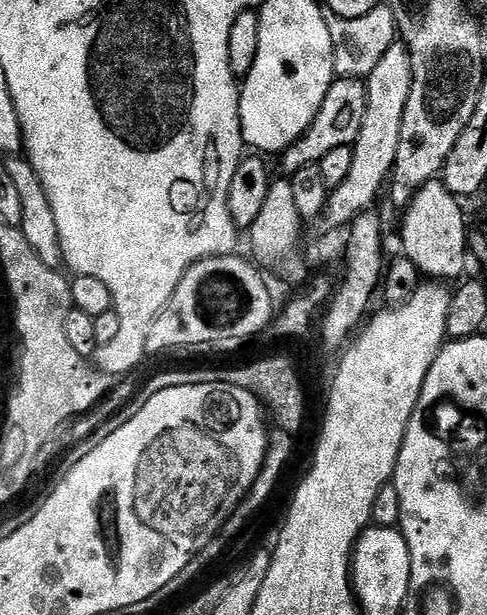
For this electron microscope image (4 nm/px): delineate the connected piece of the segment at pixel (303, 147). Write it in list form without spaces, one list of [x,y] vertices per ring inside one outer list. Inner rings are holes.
[[[352,76],[334,79],[331,90],[327,90],[327,98],[323,98],[323,106],[319,114],[311,122],[311,126],[301,139],[280,153],[282,173],[292,174],[303,170],[303,166],[320,164],[323,154],[335,150],[338,146],[354,144],[359,138],[359,130],[363,130],[363,114],[367,114],[366,81]]]

